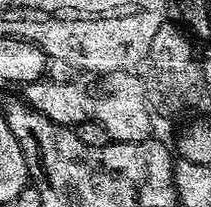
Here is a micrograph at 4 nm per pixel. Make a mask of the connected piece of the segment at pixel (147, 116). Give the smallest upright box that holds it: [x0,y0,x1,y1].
[24,71,155,141]

